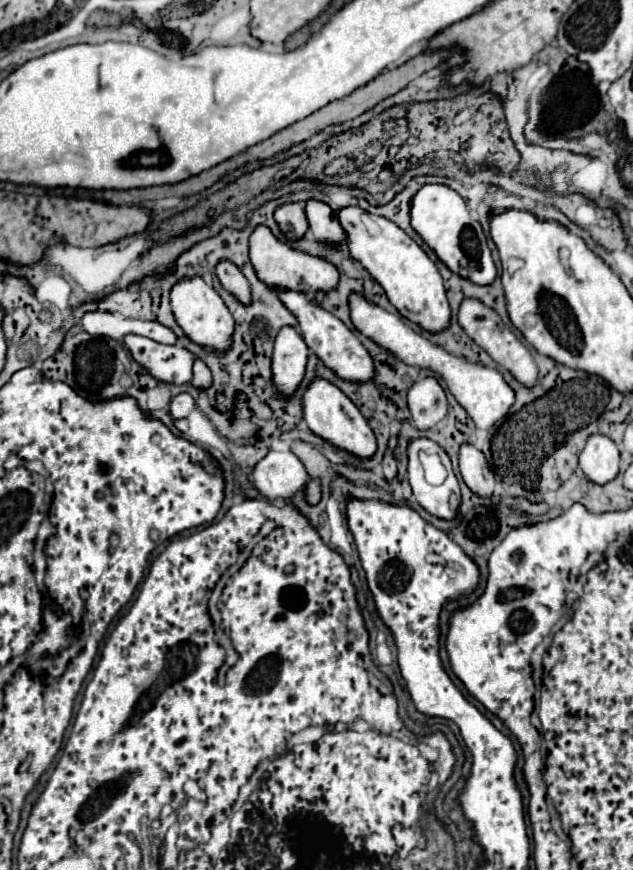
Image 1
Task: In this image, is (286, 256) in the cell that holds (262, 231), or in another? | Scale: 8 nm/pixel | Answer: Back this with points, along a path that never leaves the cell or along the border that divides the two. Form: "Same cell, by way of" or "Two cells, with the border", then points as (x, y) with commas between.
Same cell, by way of (273, 245)

